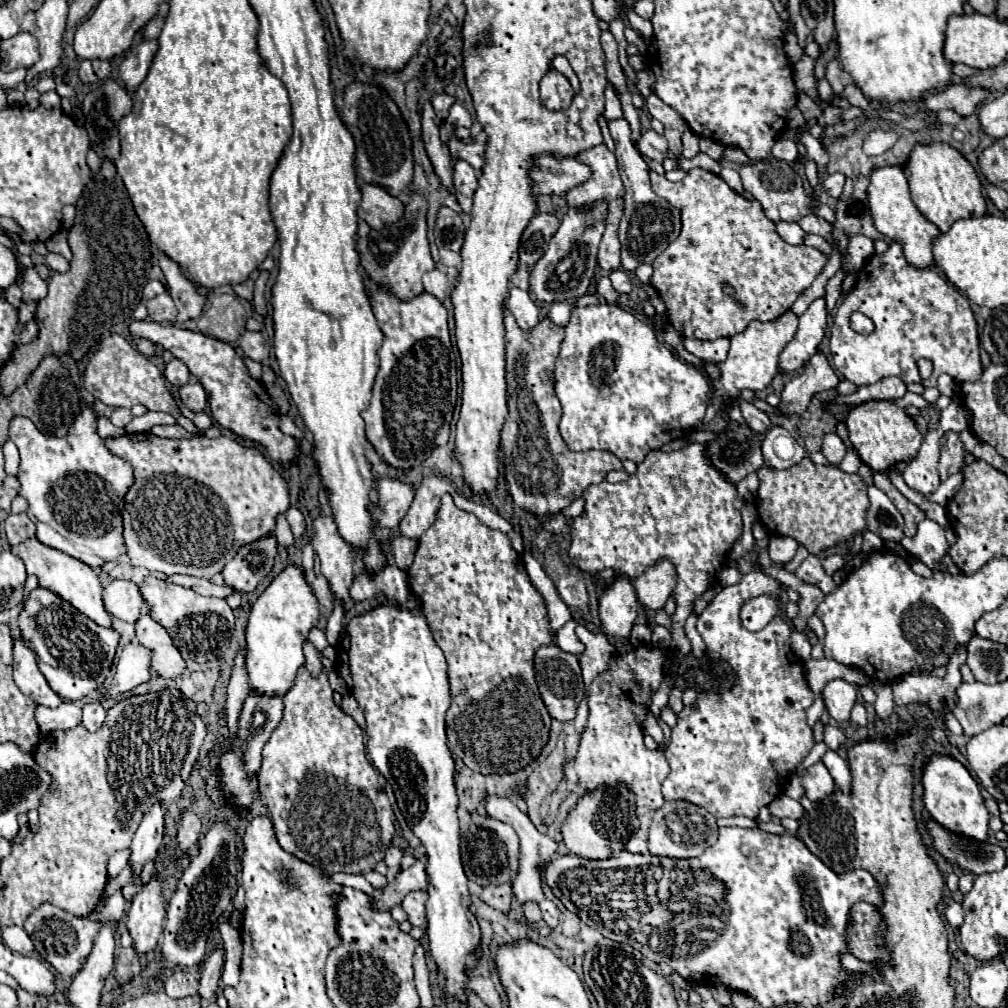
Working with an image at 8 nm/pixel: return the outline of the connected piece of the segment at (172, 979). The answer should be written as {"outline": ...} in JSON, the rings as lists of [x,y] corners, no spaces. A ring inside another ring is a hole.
{"outline":[[[176,971],[174,975],[170,975],[164,981],[164,991],[170,997],[176,997],[176,999],[190,997],[190,995],[196,995],[198,993],[198,981],[188,971]]]}

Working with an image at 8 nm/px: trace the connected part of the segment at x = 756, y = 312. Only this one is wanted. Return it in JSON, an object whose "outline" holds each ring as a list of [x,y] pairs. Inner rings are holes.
{"outline":[[[694,167],[686,171],[682,181],[668,181],[668,179],[650,179],[652,191],[666,199],[670,205],[678,207],[682,213],[682,231],[676,241],[672,241],[656,261],[652,261],[652,287],[658,291],[658,297],[664,301],[668,309],[670,325],[684,337],[694,337],[702,341],[714,341],[718,337],[734,337],[742,333],[750,321],[770,321],[776,319],[780,313],[788,311],[796,297],[812,285],[818,273],[826,265],[826,255],[808,245],[788,245],[778,233],[776,225],[764,215],[760,203],[748,201],[736,191],[732,191],[724,179],[718,175]],[[724,285],[732,285],[736,297],[744,303],[740,309],[730,295],[722,289]]]}

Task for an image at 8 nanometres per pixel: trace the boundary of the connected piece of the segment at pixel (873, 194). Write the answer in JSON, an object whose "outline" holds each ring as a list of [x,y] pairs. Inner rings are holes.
{"outline":[[[878,167],[872,171],[870,185],[868,185],[868,205],[870,205],[872,219],[874,219],[874,227],[882,235],[886,235],[902,245],[908,263],[912,263],[916,267],[930,267],[934,263],[932,239],[940,231],[912,203],[910,191],[908,191],[908,181],[906,181],[902,167]]]}

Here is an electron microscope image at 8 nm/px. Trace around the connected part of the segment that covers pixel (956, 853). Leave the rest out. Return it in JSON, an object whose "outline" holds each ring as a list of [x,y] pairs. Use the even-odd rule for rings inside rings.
{"outline":[[[924,815],[924,821],[934,837],[934,847],[952,863],[958,863],[964,871],[982,875],[990,871],[1000,871],[1006,865],[1004,849],[988,841],[978,843],[960,835],[944,831],[936,821]]]}

